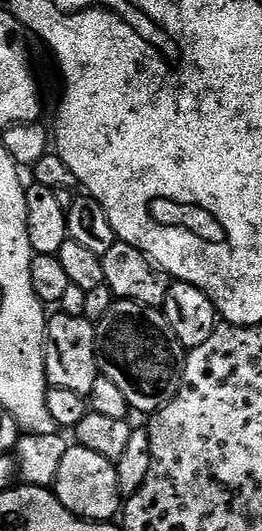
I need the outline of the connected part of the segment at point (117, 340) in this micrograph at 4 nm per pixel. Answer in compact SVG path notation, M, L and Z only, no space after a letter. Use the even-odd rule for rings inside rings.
M122 300L114 303L113 308L96 321L95 327L97 371L115 382L134 413L155 413L175 398L181 385L183 349L171 326L167 326L164 311Z

